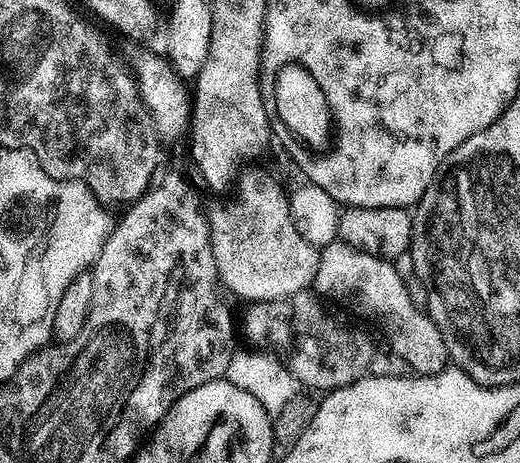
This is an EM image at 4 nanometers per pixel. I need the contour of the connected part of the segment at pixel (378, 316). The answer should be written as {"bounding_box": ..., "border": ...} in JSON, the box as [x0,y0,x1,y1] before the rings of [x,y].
{"bounding_box":[313,241,448,373],"border":[[[336,241],[319,251],[319,264],[315,274],[313,291],[320,300],[332,299],[343,307],[348,307],[355,315],[376,323],[383,330],[387,338],[386,346],[397,357],[405,357],[405,361],[411,366],[412,372],[431,373],[440,368],[440,365],[448,362],[445,341],[437,329],[437,325],[431,320],[431,316],[420,304],[412,301],[411,294],[407,292],[407,285],[399,276],[399,268],[390,259],[382,259],[376,255],[370,255],[364,251],[358,251],[356,247],[350,247],[348,243]]]}

